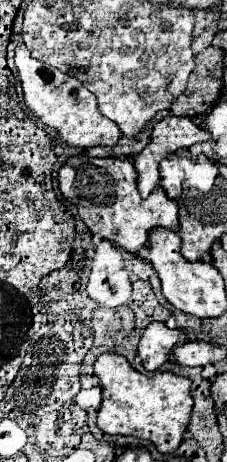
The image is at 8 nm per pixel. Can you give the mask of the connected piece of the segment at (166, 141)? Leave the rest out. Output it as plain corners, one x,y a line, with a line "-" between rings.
164,117
152,131
150,143
134,157
134,167
138,171
138,191
144,195
144,199
156,189
160,183
158,165
160,161
178,151
188,149
194,143
208,141
210,135
202,127
198,127
188,117

